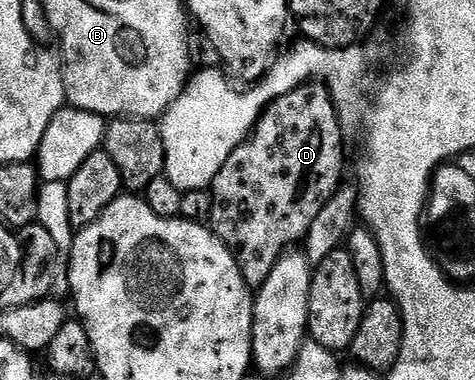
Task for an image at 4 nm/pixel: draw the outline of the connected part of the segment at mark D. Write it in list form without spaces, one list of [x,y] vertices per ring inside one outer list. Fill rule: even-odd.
[[[317,81],[299,83],[296,89],[284,93],[284,97],[270,100],[249,137],[216,173],[209,188],[214,204],[208,226],[234,255],[244,281],[252,289],[262,287],[264,281],[268,281],[268,273],[272,273],[283,255],[293,248],[290,247],[293,243],[301,244],[305,240],[320,209],[324,209],[338,188],[343,186],[342,170],[346,167],[346,155],[342,152],[342,134],[344,128],[338,120],[338,109],[330,90]]]

